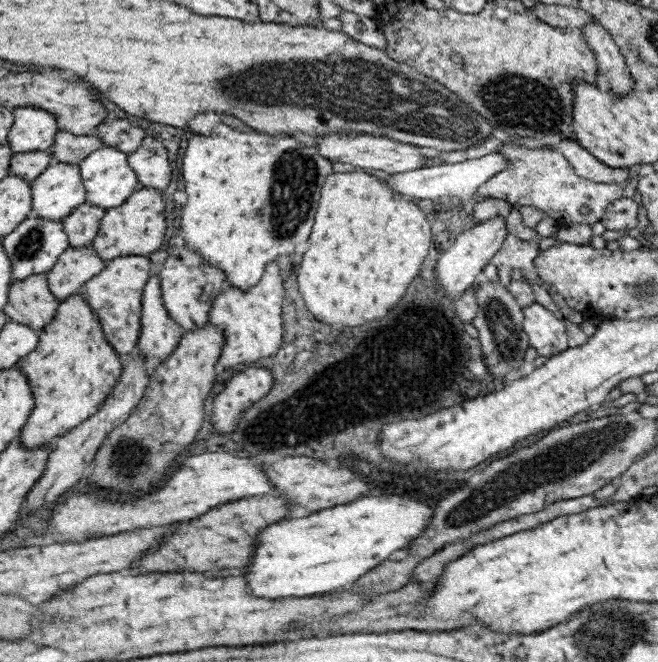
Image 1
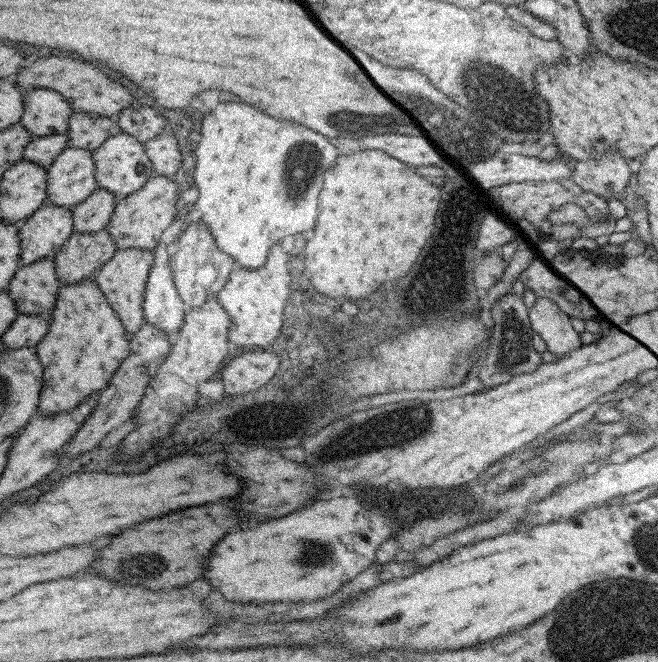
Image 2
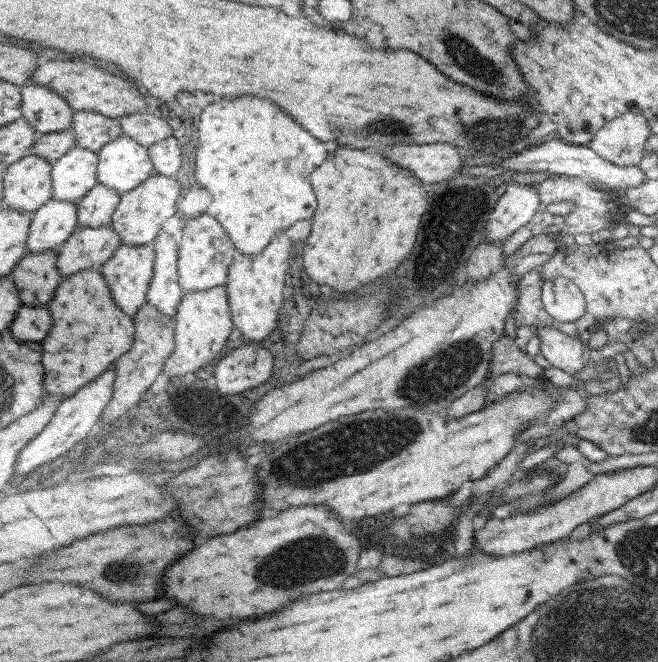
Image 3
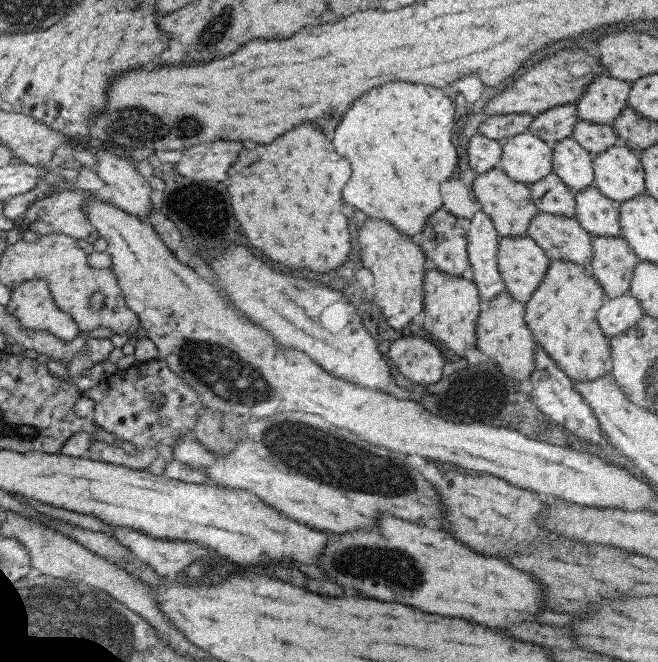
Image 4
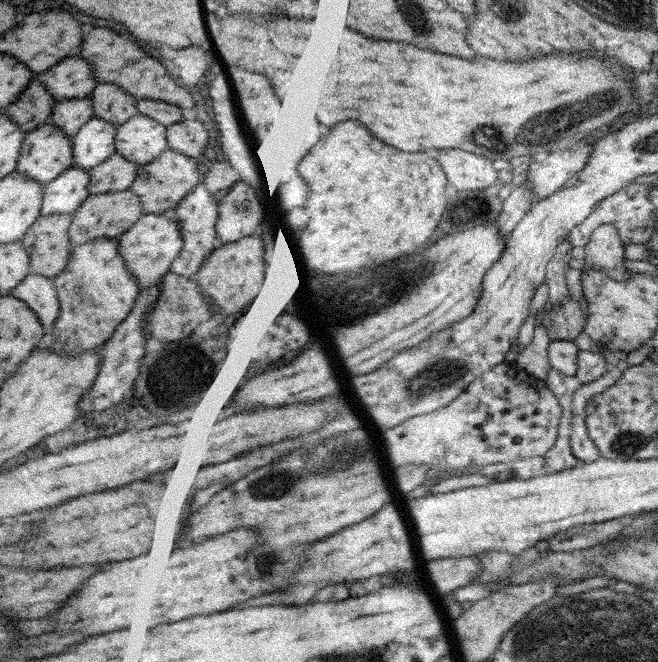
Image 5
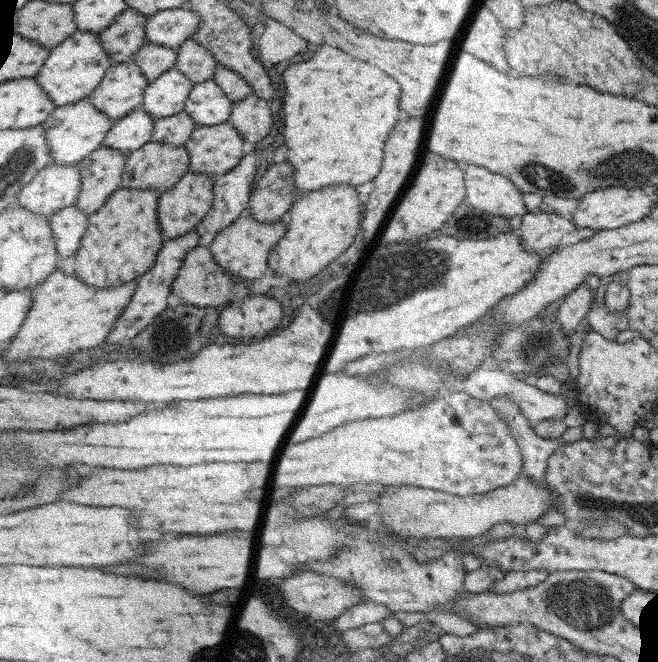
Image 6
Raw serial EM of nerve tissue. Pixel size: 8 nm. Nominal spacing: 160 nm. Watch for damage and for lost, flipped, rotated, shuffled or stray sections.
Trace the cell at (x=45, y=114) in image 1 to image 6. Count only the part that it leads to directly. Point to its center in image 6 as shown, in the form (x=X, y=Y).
(x=172, y=29)

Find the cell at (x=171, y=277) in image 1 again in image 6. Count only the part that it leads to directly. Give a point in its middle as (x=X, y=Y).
(x=276, y=193)

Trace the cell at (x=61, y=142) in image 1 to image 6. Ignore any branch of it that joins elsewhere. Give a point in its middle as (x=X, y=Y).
(x=196, y=62)

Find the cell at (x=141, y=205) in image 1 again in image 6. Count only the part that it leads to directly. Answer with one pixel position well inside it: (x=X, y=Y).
(x=219, y=150)

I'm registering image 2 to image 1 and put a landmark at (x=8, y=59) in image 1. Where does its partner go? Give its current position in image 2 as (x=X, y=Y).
(x=15, y=51)

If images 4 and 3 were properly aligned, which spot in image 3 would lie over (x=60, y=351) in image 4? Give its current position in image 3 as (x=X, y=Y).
(x=597, y=351)

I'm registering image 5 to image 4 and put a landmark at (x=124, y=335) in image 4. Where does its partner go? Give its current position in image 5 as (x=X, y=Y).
(x=535, y=344)

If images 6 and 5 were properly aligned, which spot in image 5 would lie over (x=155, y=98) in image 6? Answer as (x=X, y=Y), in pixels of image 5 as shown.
(x=94, y=139)

